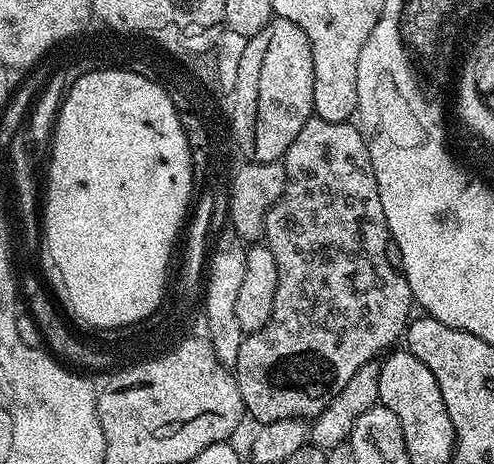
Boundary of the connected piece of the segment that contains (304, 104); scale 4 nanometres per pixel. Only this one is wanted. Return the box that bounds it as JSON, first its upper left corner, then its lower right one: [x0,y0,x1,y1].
[234,17,313,161]

